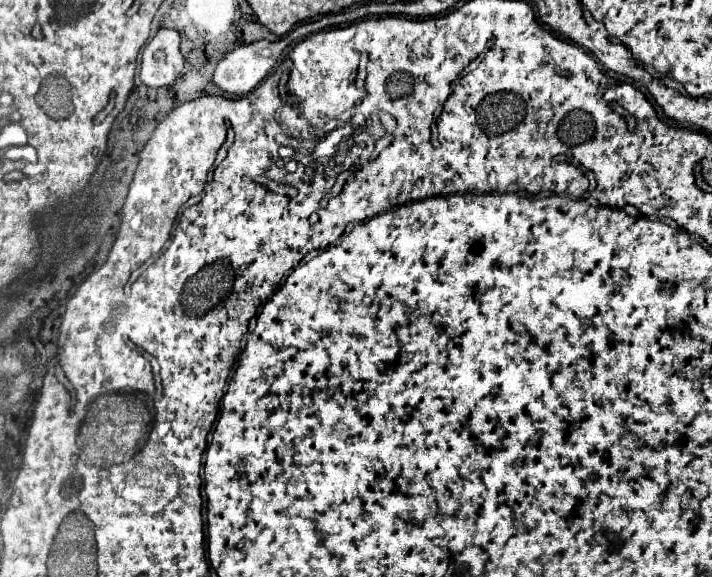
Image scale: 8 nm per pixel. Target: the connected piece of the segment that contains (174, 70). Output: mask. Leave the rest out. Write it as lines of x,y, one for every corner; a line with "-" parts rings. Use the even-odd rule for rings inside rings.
159,30
141,54
141,82
145,86
169,86
183,72
185,60
179,52
179,34
175,30

